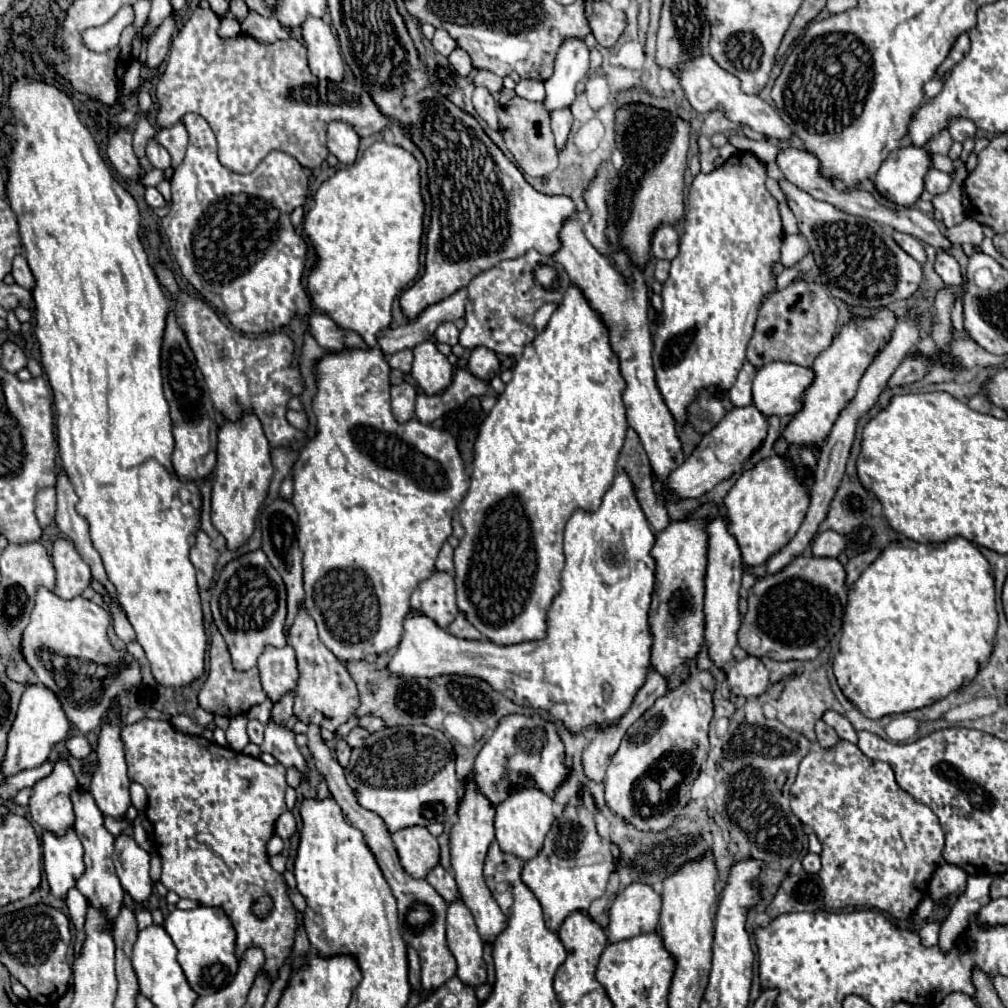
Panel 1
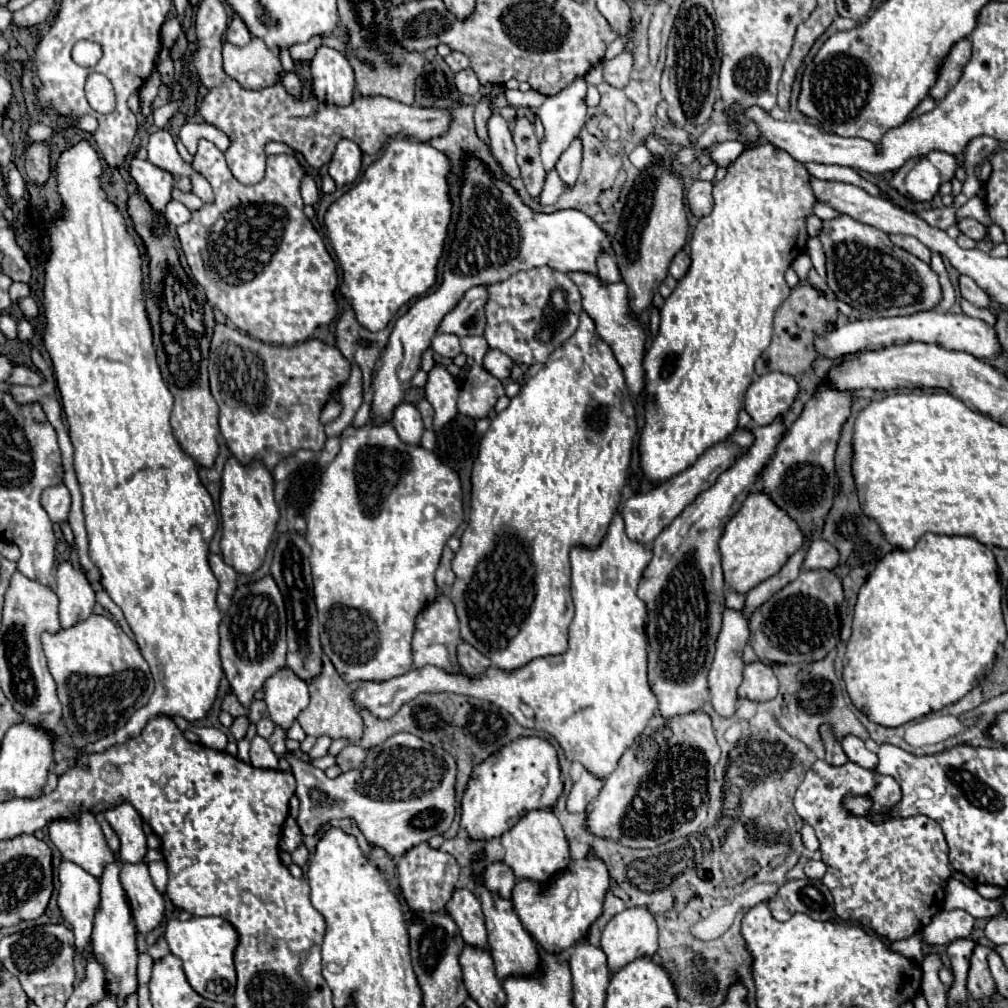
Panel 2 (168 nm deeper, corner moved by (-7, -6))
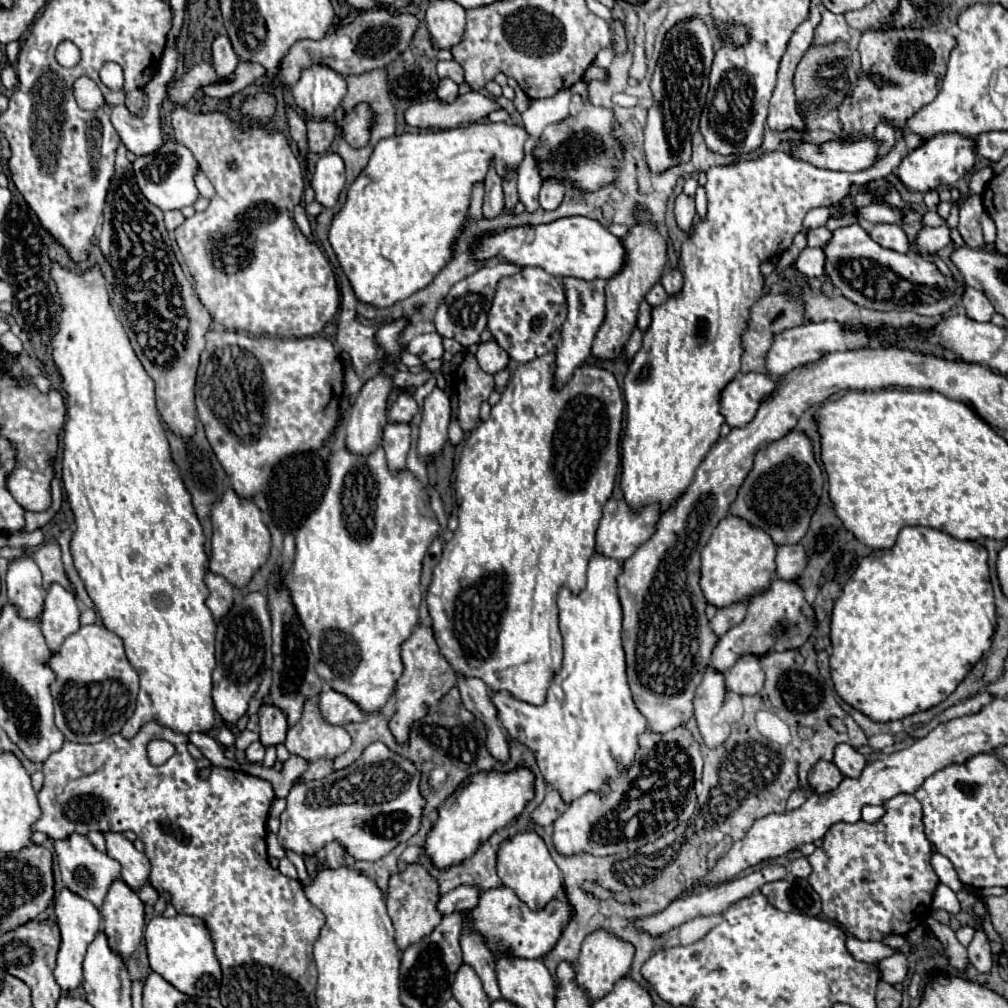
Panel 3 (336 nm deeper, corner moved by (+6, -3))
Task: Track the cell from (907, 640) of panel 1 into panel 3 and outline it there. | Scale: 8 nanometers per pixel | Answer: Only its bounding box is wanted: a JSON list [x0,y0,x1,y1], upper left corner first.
[830,526,997,722]

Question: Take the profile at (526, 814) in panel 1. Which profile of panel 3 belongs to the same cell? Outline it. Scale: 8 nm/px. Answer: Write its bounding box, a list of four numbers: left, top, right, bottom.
[497,832,561,910]

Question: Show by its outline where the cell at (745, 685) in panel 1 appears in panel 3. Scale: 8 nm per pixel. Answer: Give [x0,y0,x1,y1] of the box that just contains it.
[725,654,765,694]

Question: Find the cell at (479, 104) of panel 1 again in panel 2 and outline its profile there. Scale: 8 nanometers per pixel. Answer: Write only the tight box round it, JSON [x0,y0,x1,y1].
[486,115,520,177]

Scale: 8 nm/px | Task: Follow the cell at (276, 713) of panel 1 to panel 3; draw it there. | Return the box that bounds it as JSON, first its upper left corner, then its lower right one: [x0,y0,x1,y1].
[245,742,265,764]

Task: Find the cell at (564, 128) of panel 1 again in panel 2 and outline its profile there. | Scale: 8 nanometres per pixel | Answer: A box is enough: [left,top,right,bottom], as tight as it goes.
[556,139,582,187]

